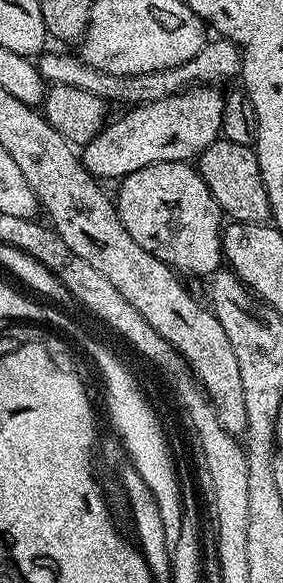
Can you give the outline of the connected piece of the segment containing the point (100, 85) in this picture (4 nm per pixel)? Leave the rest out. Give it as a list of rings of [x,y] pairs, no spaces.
[[[219,36],[208,40],[196,56],[180,66],[140,75],[107,74],[84,62],[75,53],[72,53],[73,55],[48,53],[41,53],[38,58],[40,74],[45,83],[54,86],[68,84],[74,88],[82,88],[86,92],[94,92],[96,96],[112,104],[125,102],[124,106],[128,108],[147,102],[160,101],[170,94],[187,90],[193,84],[221,84],[220,82],[226,81],[227,78],[235,79],[240,72],[240,50],[232,43],[231,38]]]

